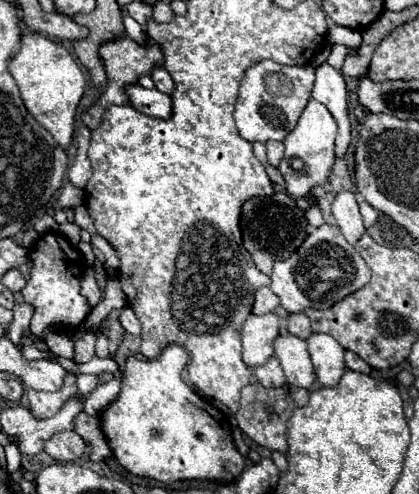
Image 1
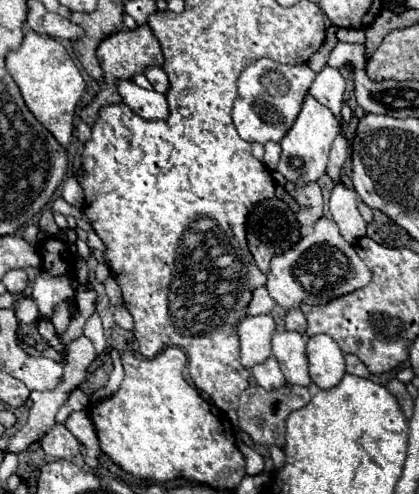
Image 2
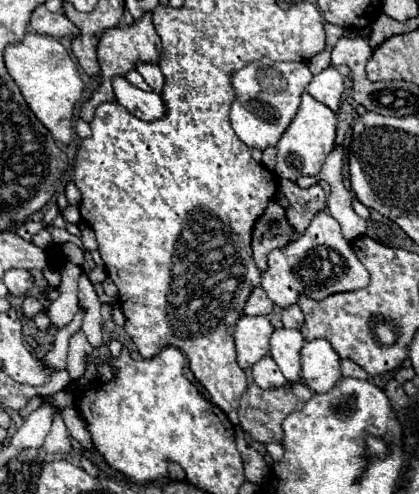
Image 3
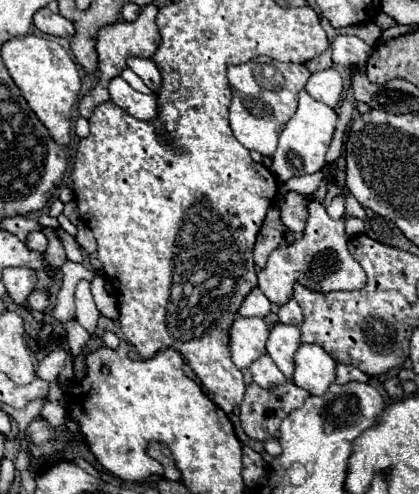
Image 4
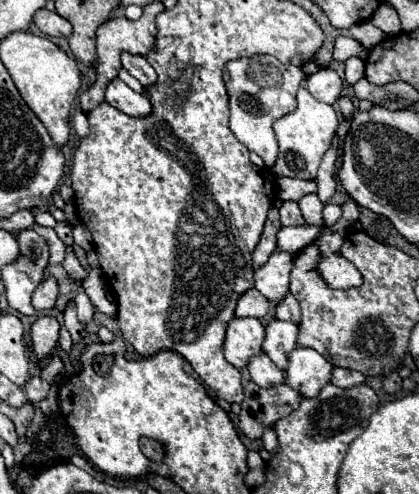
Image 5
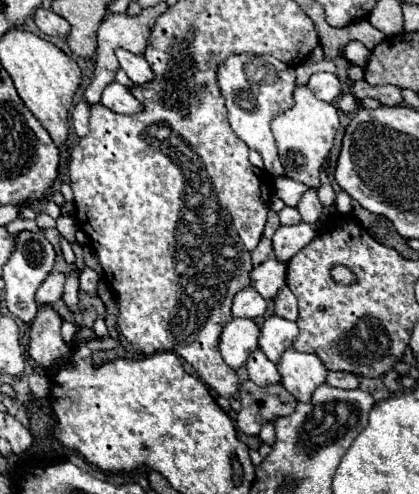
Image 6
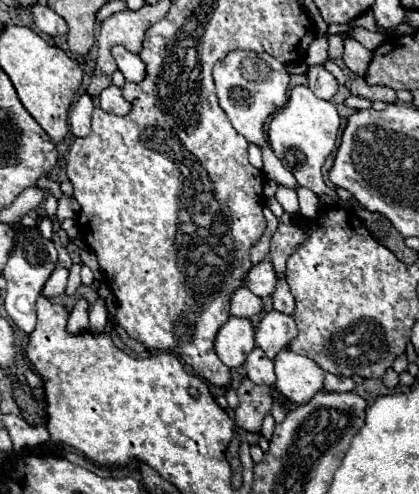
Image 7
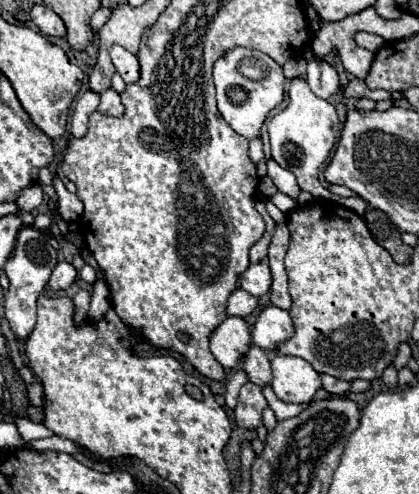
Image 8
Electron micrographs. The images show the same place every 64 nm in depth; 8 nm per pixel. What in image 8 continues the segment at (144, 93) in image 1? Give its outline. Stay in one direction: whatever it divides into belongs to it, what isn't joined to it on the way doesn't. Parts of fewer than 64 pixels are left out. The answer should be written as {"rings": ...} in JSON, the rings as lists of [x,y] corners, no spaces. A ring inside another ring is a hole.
{"rings":[[[108,88],[106,92],[100,94],[100,106],[98,106],[100,114],[106,116],[122,116],[124,114],[124,106],[120,102],[120,94],[114,92],[112,88]]]}

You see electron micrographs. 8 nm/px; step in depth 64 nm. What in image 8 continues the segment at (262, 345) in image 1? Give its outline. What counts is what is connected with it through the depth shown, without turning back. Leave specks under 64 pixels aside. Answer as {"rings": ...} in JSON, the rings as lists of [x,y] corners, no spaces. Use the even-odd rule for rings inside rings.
{"rings":[[[228,316],[210,336],[210,352],[222,368],[234,368],[250,348],[250,330],[242,318]]]}

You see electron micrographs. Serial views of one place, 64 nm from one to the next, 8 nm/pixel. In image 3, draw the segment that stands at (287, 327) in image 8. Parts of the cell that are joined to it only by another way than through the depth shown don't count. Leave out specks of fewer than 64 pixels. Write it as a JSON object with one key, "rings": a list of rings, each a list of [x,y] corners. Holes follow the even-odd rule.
{"rings":[[[278,328],[270,338],[270,356],[282,370],[288,382],[300,382],[300,350],[304,346],[304,338],[300,330],[294,328]]]}

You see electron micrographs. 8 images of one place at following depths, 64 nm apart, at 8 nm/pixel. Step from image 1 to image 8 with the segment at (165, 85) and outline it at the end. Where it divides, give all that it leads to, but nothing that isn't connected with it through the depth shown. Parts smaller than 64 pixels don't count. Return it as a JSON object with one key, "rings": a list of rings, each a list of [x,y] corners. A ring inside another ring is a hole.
{"rings":[[[112,46],[110,48],[110,58],[112,58],[112,64],[116,66],[116,72],[122,76],[122,80],[126,84],[132,84],[140,78],[138,58],[134,54],[130,54],[128,50],[124,50],[120,46]]]}

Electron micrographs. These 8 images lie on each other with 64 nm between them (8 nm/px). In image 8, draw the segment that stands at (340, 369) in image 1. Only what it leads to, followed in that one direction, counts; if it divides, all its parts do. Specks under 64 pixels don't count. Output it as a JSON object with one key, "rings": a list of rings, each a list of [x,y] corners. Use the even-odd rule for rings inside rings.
{"rings":[[[268,354],[272,364],[272,390],[282,402],[292,402],[292,398],[300,398],[302,402],[310,402],[314,394],[320,390],[320,374],[306,362],[296,356],[278,356]]]}

